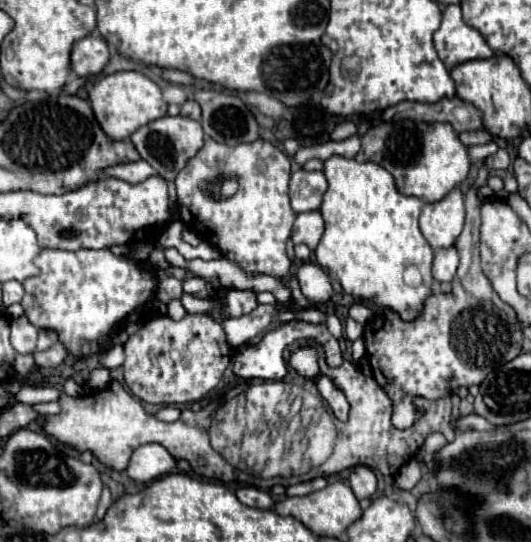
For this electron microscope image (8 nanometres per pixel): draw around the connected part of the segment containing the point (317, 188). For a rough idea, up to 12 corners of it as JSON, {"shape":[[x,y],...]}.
{"shape":[[297,170],[289,182],[291,208],[317,210],[327,192],[323,172]]}

